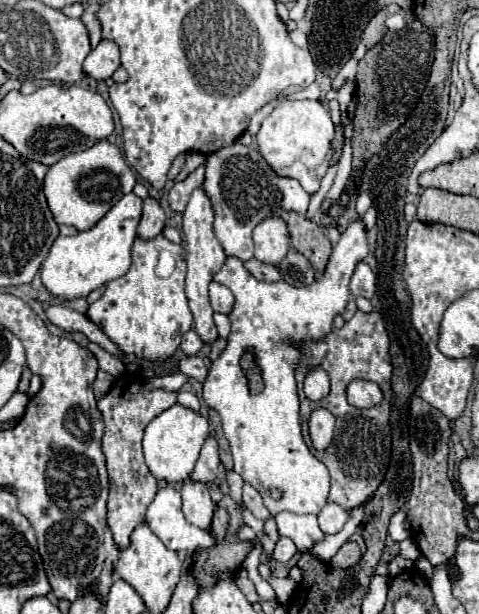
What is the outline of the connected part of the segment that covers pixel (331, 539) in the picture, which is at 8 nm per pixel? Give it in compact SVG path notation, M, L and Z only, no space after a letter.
M366 504L354 508L354 510L352 510L352 518L350 518L348 524L344 526L344 530L338 532L338 534L334 534L334 536L326 536L326 538L324 538L322 542L318 542L310 552L312 552L314 556L318 556L322 562L328 562L328 560L338 552L338 548L340 548L340 546L354 534L354 530L360 526L360 522L362 522L362 518L364 518L364 510L366 510Z

